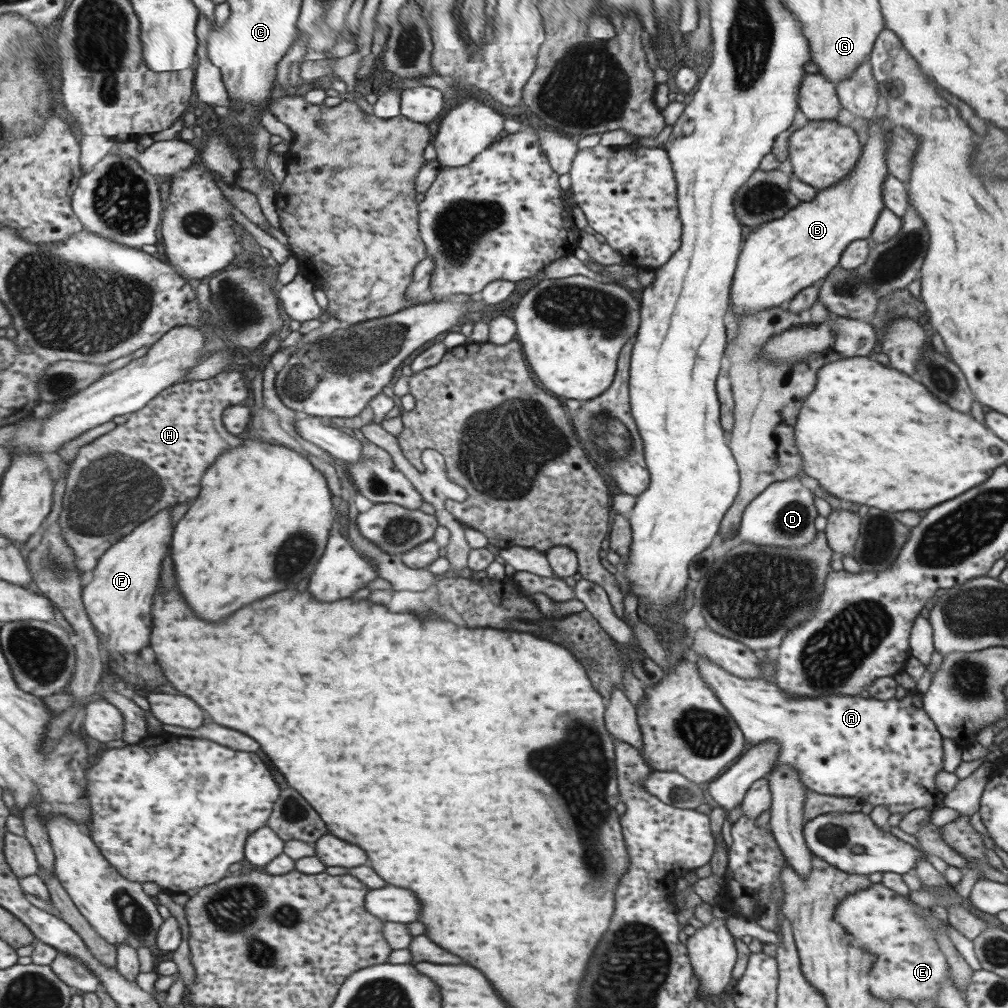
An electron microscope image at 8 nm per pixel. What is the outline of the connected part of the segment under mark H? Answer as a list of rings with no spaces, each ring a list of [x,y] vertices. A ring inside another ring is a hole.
[[[222,371],[205,380],[183,380],[163,391],[142,411],[132,413],[125,423],[81,448],[68,472],[59,526],[68,542],[67,546],[73,548],[76,554],[77,568],[82,573],[94,571],[108,548],[158,512],[199,496],[205,472],[217,462],[221,454],[241,446],[245,441],[244,437],[226,429],[223,412],[245,402],[247,398],[249,388],[241,372]]]

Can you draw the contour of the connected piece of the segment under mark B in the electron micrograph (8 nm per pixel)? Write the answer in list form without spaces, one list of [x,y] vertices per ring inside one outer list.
[[[876,118],[869,121],[866,133],[869,137],[862,146],[861,158],[851,172],[827,189],[816,189],[811,200],[798,201],[781,217],[760,224],[747,235],[729,292],[736,319],[741,313],[785,306],[799,291],[825,279],[850,243],[870,236],[885,206],[882,187],[888,174],[885,154],[889,131]]]

